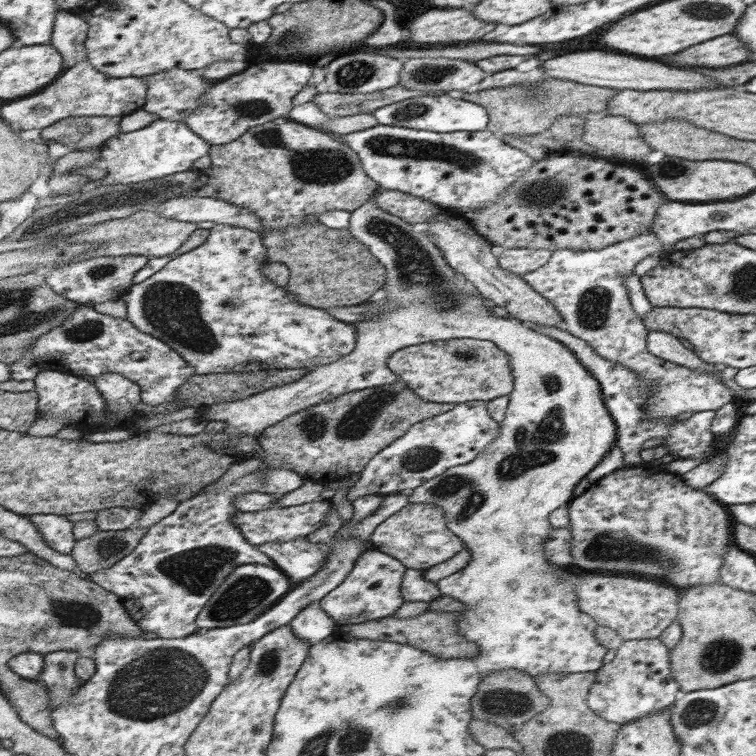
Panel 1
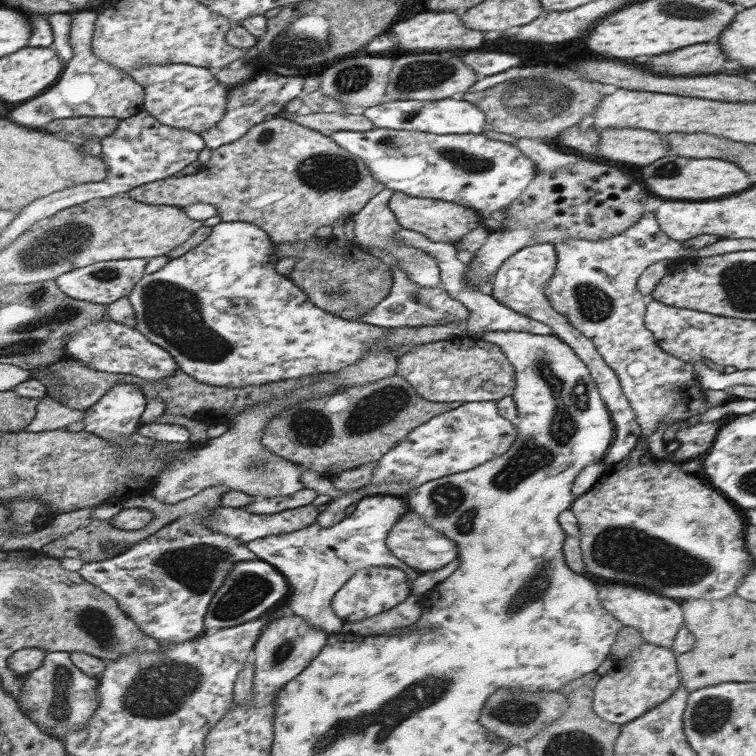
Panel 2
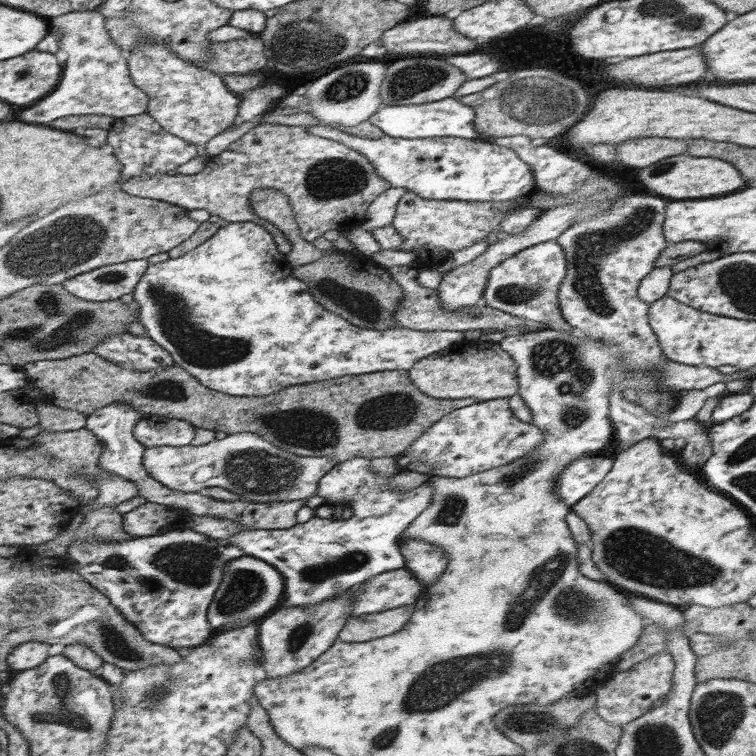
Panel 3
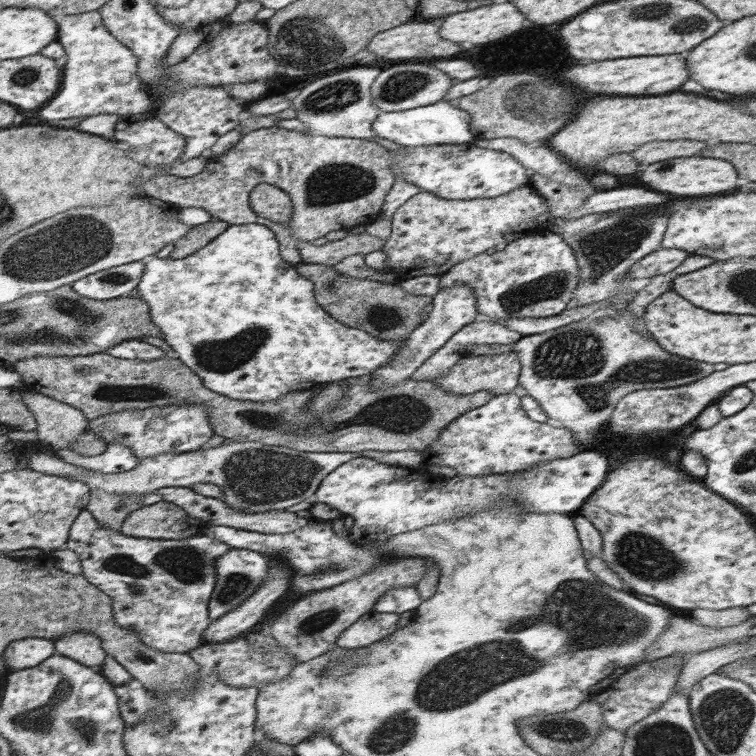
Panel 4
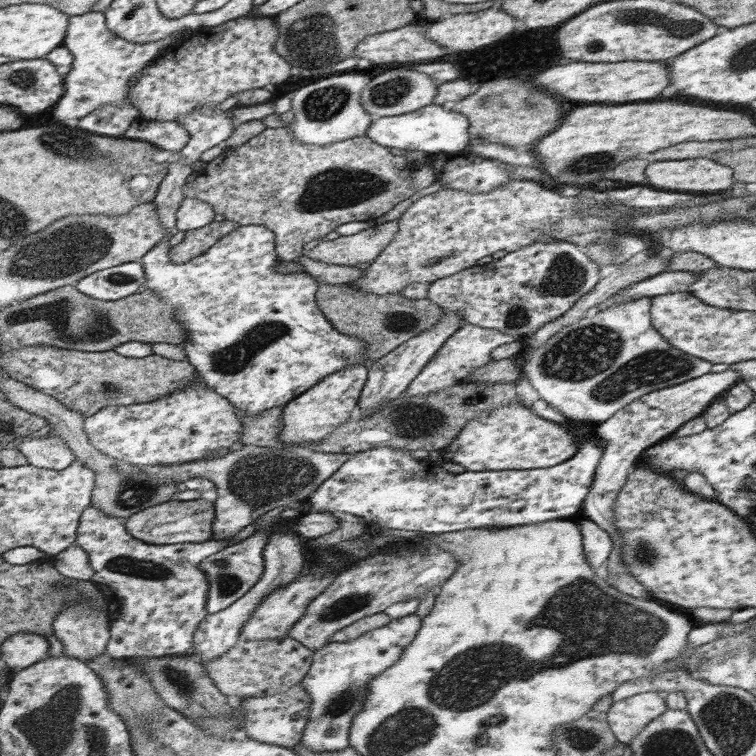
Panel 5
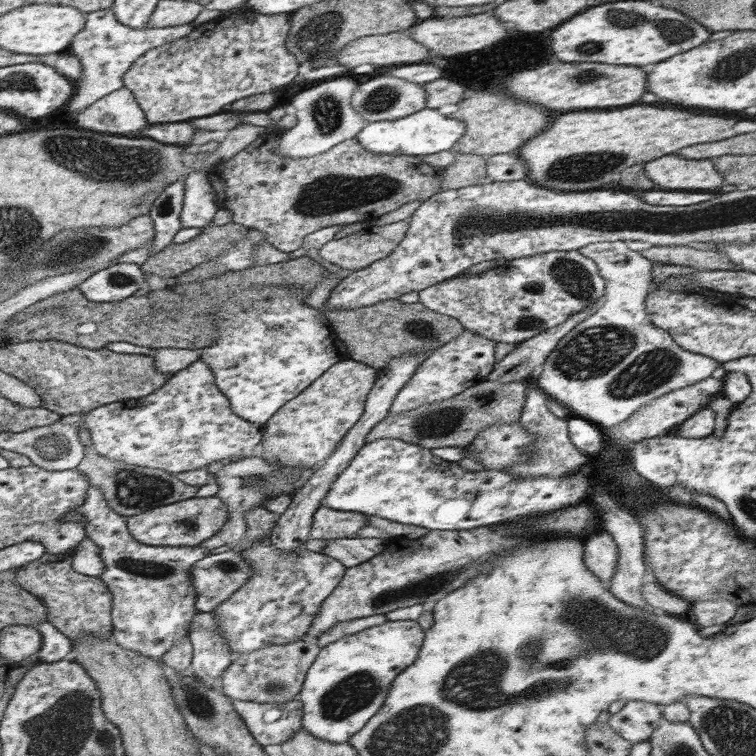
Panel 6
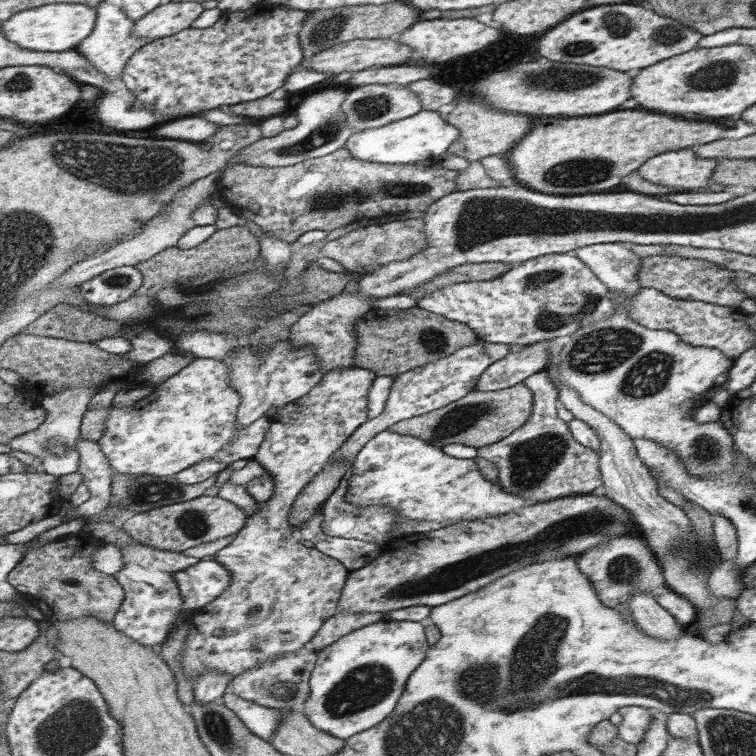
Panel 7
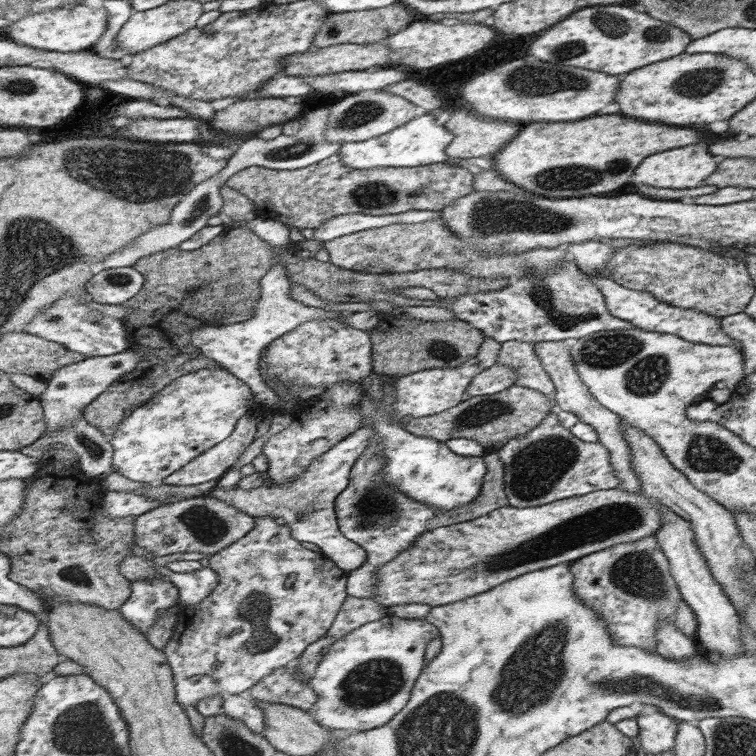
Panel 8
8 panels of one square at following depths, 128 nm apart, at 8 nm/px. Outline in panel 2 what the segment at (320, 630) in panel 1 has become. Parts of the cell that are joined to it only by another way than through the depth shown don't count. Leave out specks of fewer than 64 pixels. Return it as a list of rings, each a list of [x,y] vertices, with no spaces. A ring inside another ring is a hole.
[[[367,495],[356,506],[350,517],[344,517],[330,528],[320,528],[316,522],[300,531],[270,535],[248,544],[257,559],[275,566],[289,582],[286,614],[301,616],[313,627],[325,630],[329,635],[341,632],[343,627],[344,620],[335,614],[331,603],[352,577],[364,568],[391,565],[404,571],[409,567],[387,545],[392,528],[410,511],[407,496]]]

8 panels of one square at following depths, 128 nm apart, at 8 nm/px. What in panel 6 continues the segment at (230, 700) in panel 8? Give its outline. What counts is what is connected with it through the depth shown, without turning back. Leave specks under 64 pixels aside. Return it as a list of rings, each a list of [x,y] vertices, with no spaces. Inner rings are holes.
[[[234,700],[233,705],[261,745],[280,744],[294,738],[303,726],[303,701],[264,702]]]

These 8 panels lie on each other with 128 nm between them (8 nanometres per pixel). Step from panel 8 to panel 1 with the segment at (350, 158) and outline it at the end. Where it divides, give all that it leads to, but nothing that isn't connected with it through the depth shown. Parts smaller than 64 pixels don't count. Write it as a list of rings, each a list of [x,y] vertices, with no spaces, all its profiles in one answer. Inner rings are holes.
[[[448,94],[420,95],[418,98],[408,98],[402,102],[378,108],[373,116],[376,117],[378,125],[424,129],[430,132],[474,132],[474,130],[486,130],[486,126],[489,126],[488,114],[482,106],[462,99],[455,100]]]

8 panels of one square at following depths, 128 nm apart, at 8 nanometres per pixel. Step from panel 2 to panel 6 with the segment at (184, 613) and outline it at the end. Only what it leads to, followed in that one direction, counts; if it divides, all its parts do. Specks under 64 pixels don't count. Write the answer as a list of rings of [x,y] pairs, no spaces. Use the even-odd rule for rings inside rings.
[[[92,485],[83,514],[88,520],[88,538],[102,548],[102,558],[108,563],[102,580],[115,594],[115,641],[120,648],[151,659],[161,658],[174,643],[191,635],[193,620],[201,612],[195,607],[196,589],[188,576],[189,568],[210,555],[211,551],[202,549],[202,546],[170,547],[140,543],[128,530],[126,518],[116,514],[99,486]]]

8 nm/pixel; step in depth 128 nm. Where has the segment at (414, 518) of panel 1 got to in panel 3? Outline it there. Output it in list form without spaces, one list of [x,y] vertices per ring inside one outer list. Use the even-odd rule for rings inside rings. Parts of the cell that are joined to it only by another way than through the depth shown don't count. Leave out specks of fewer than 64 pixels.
[[[402,539],[399,540],[398,551],[406,559],[405,568],[410,570],[415,579],[422,585],[430,585],[440,577],[450,562],[450,557],[438,547],[418,539]]]

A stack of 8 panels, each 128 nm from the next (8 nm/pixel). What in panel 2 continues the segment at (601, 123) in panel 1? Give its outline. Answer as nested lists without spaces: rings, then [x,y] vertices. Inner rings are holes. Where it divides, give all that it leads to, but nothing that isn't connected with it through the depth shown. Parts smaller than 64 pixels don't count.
[[[602,128],[598,156],[617,163],[648,166],[668,152],[663,134],[640,128]]]

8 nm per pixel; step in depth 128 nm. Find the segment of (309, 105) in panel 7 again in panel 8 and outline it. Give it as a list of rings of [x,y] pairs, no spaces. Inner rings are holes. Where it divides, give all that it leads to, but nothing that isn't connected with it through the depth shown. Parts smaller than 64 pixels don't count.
[[[320,102],[320,104],[314,104],[314,106],[309,107],[312,110],[308,110],[301,117],[304,125],[300,127],[296,136],[288,136],[282,133],[278,138],[273,138],[272,140],[262,140],[254,136],[243,142],[234,155],[227,160],[227,166],[223,168],[223,171],[198,184],[198,187],[194,187],[179,200],[179,203],[172,209],[171,219],[166,224],[161,224],[149,230],[128,247],[99,262],[94,268],[94,273],[100,274],[104,270],[110,270],[111,268],[132,267],[139,258],[156,254],[166,249],[174,249],[182,241],[188,240],[196,231],[207,225],[209,218],[220,214],[225,203],[220,194],[221,187],[230,179],[230,176],[240,172],[240,170],[244,170],[246,167],[261,166],[271,170],[297,170],[298,168],[316,164],[329,156],[339,154],[342,144],[328,142],[323,138],[325,130],[328,128],[327,118],[328,114],[330,114],[330,105],[332,103]]]

